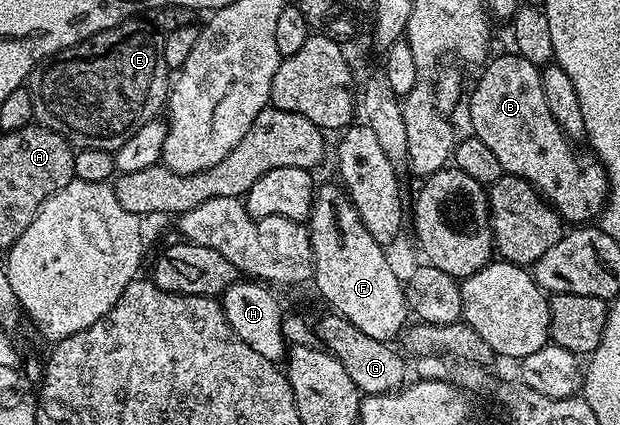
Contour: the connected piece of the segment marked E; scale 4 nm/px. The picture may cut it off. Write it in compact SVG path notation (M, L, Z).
M141 18L124 20L111 30L103 30L75 46L65 48L56 56L44 61L43 67L33 69L27 87L33 103L33 119L43 128L64 136L78 149L94 148L114 153L139 126L158 119L157 112L166 107L171 91L171 70L163 58L163 36Z

